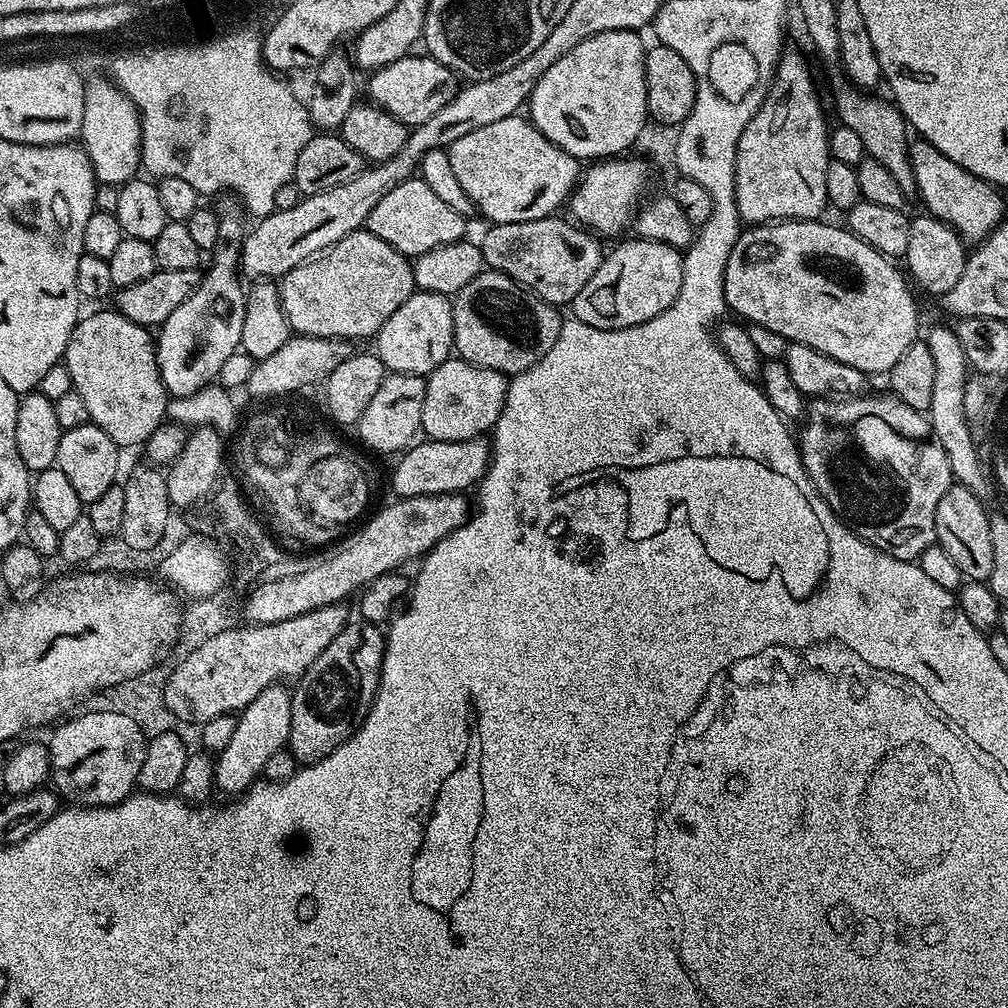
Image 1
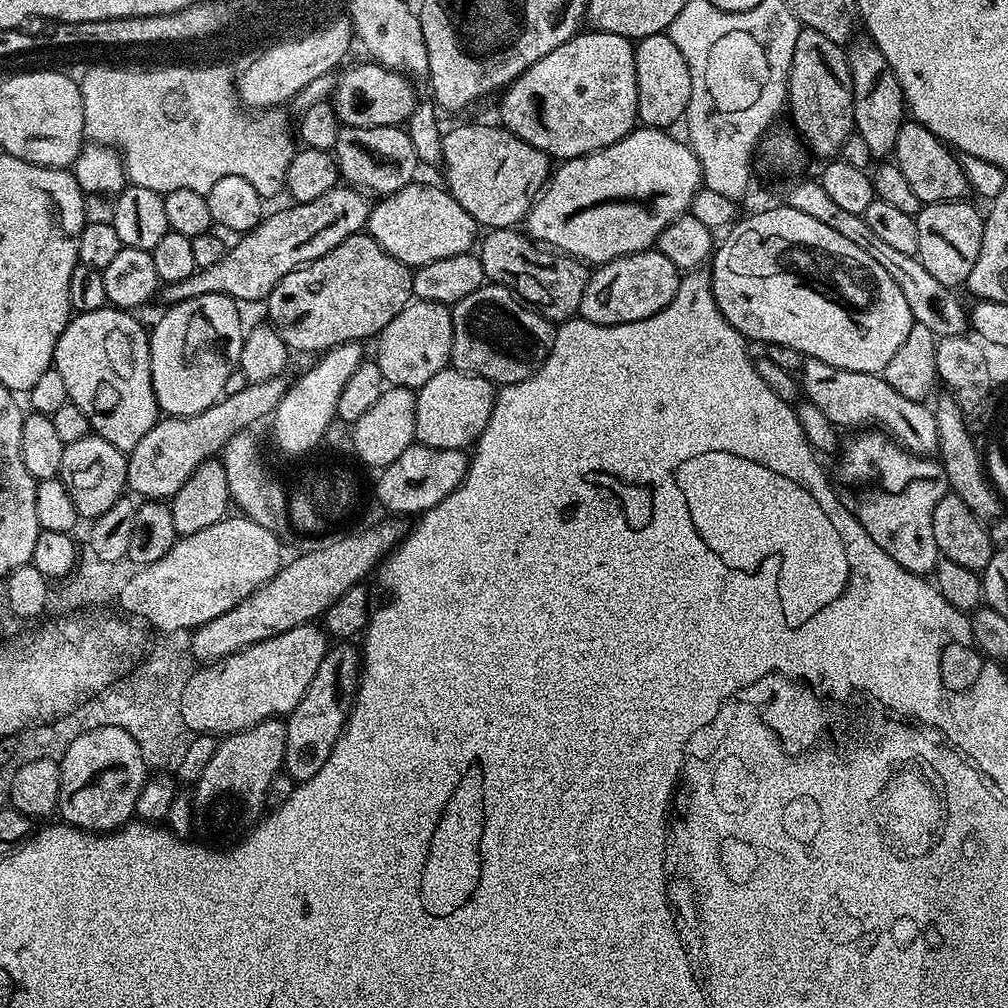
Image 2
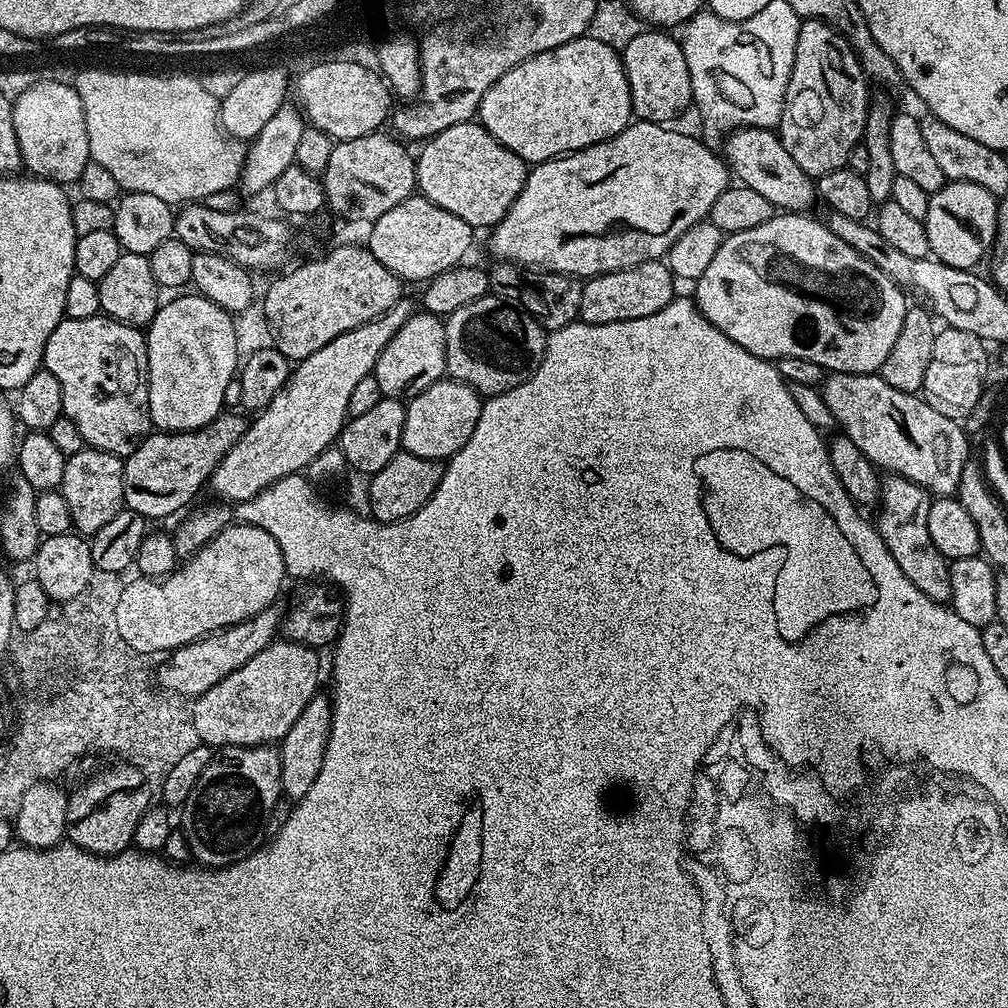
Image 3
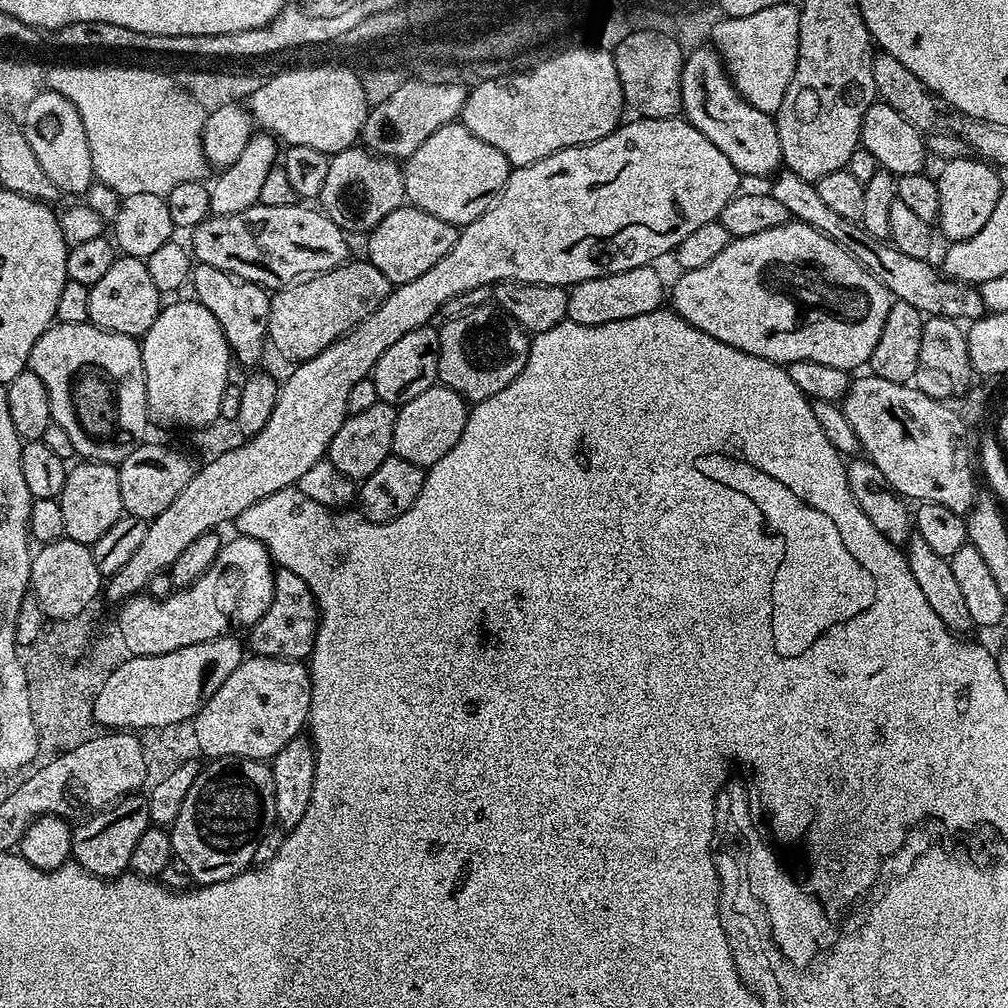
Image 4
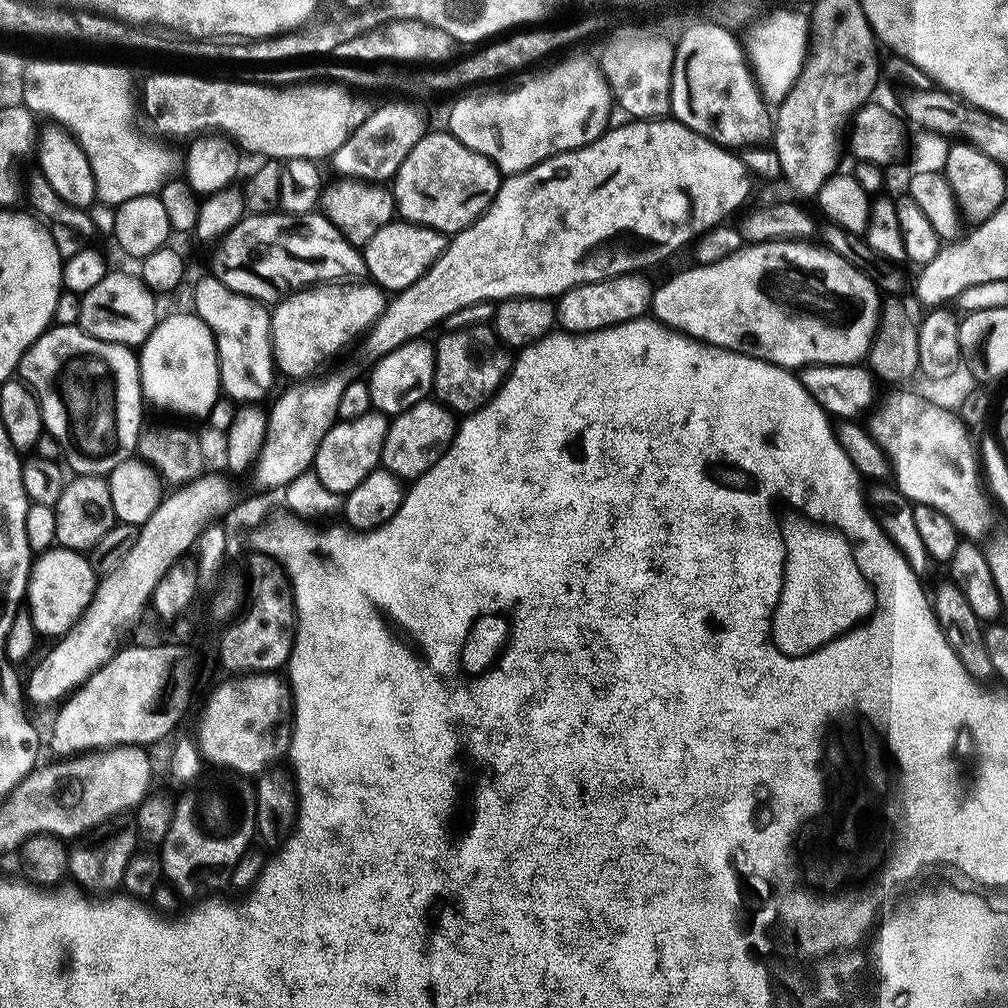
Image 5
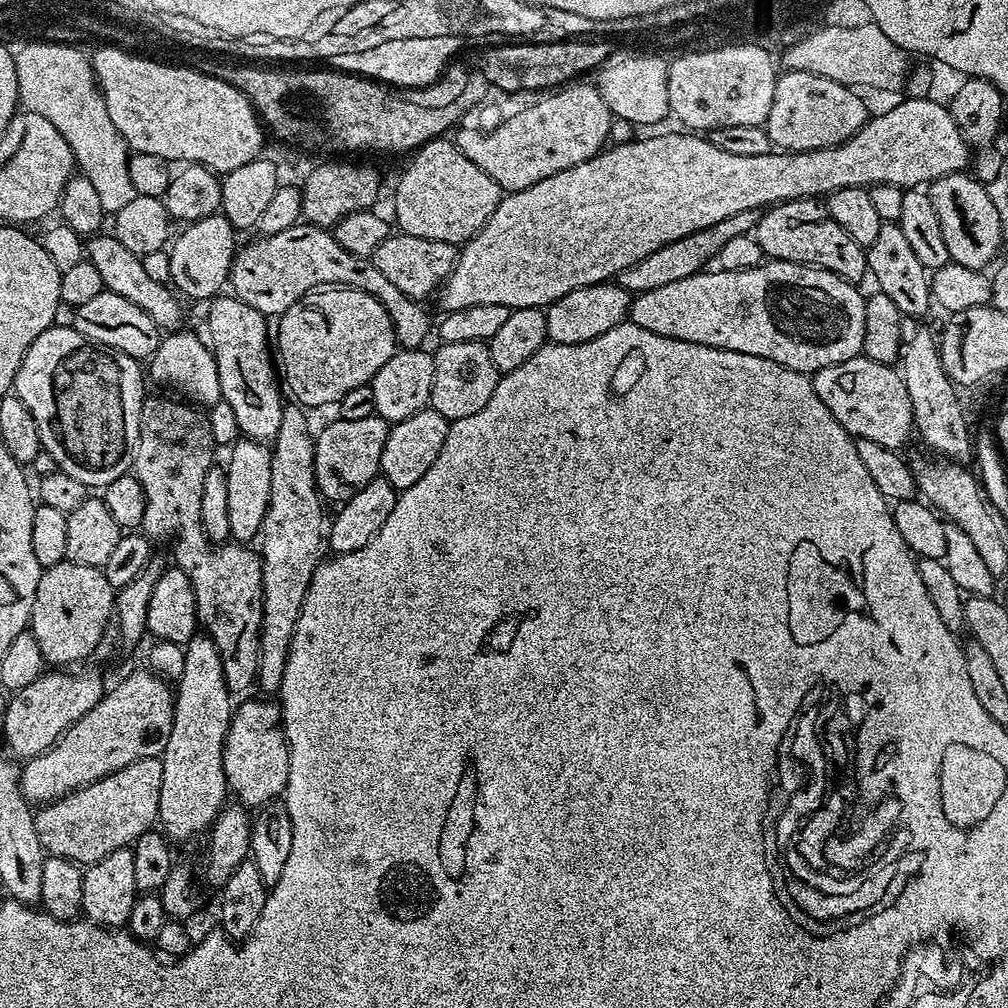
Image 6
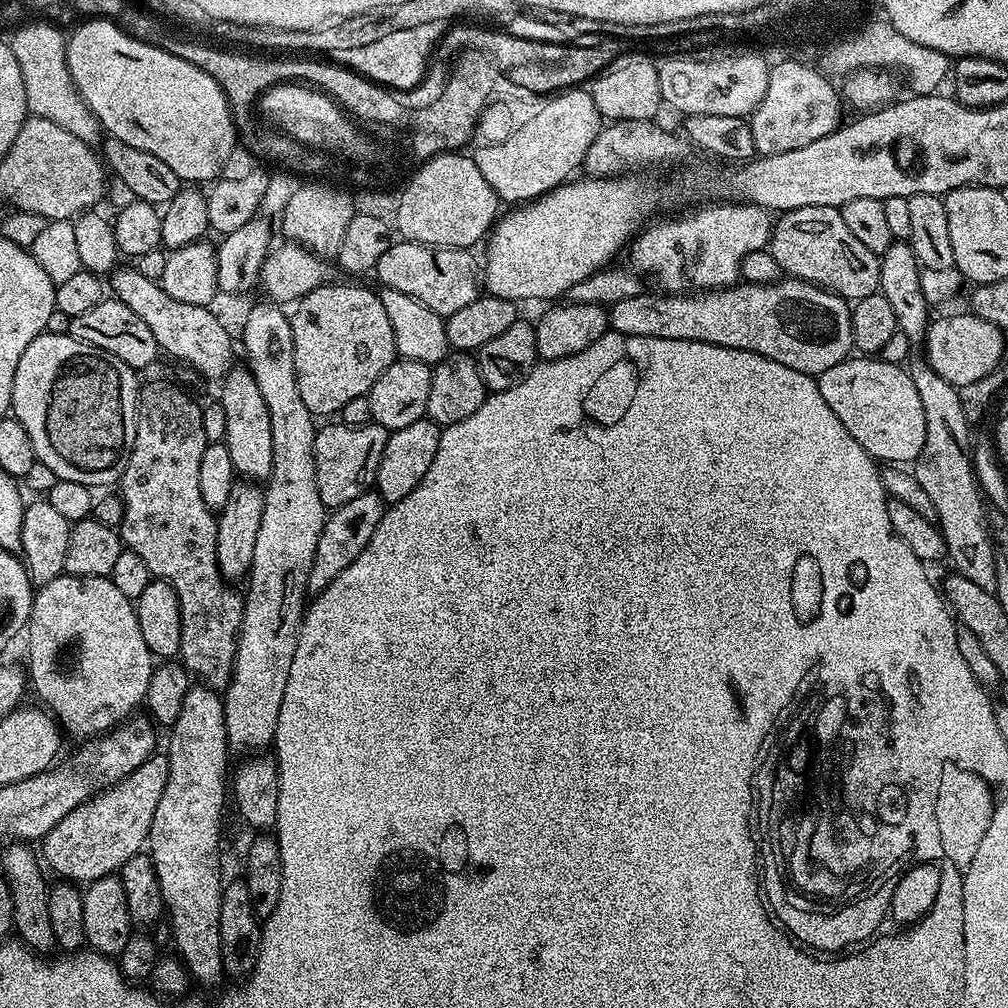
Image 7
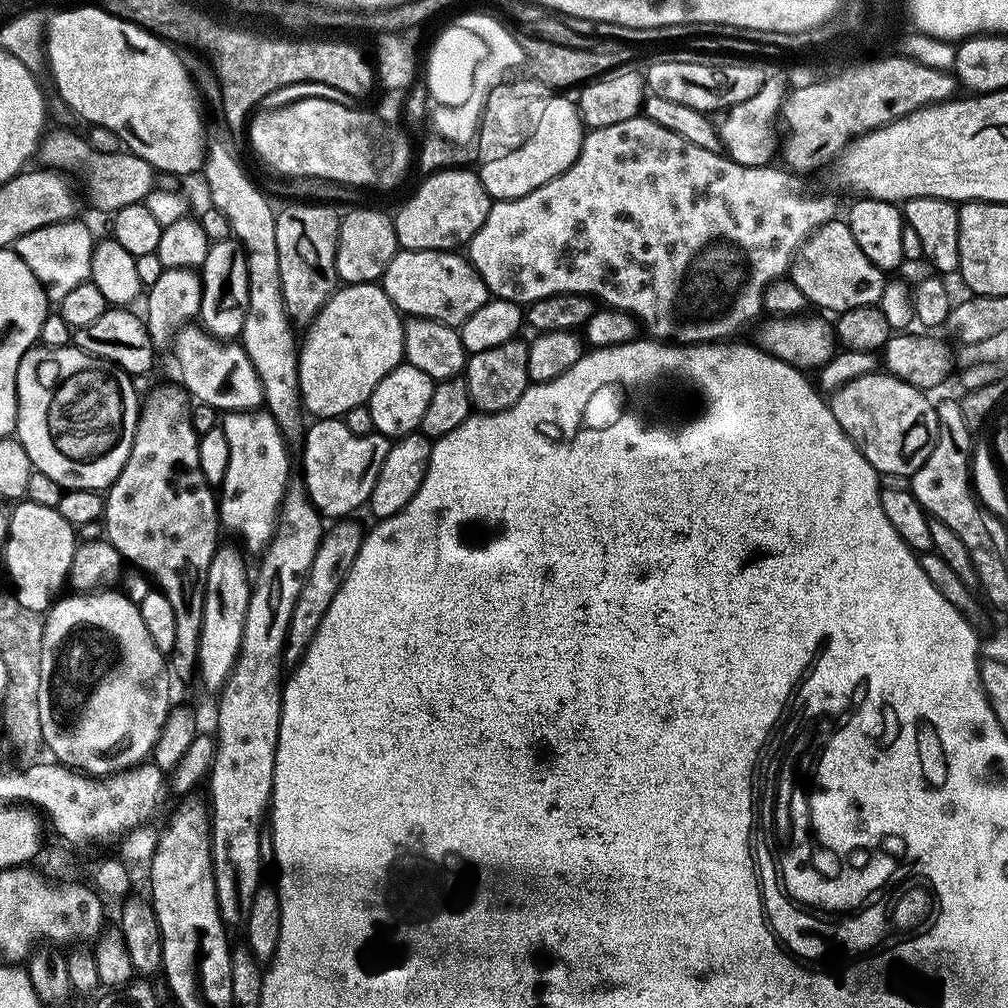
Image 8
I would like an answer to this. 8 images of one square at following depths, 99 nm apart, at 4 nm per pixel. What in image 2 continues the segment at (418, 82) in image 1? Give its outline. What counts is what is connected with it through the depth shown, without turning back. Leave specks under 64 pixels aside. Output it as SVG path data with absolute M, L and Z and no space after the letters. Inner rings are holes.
M375 62L367 63L357 68L345 67L339 73L334 89L334 107L341 125L349 128L403 125L418 103L416 88L412 85L415 83L403 72L393 72L391 68L384 68Z

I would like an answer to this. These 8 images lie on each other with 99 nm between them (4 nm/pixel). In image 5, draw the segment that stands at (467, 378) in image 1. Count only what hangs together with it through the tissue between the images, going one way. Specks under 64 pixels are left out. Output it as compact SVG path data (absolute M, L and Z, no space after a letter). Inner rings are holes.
M432 398L418 402L410 410L391 417L380 463L386 471L400 477L401 481L417 480L419 476L426 474L426 470L430 470L430 466L434 466L434 462L438 462L438 458L442 458L444 451L452 445L457 427L458 420L452 409L445 408Z

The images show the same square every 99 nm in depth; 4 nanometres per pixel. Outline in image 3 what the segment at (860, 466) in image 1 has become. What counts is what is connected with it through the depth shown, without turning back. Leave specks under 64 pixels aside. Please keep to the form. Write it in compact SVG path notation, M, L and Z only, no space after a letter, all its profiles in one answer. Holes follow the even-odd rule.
M889 475L880 485L880 517L874 520L874 527L886 550L894 554L894 562L898 562L902 574L906 574L906 578L910 578L910 582L914 582L922 594L934 602L947 605L951 601L950 561L940 553L938 546L934 546L930 538L930 526L926 522L926 518L930 518L933 499L928 489L901 476Z

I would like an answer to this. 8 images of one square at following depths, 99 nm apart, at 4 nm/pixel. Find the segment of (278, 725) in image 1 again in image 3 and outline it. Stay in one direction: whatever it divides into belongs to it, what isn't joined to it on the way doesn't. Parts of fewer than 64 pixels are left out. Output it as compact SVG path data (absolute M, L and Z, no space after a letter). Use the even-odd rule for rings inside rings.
M257 744L254 748L222 748L213 755L212 761L198 778L197 784L182 805L178 820L184 830L186 842L190 842L192 859L208 870L229 868L265 847L269 835L268 823L274 806L282 799L280 786L280 753L275 747Z

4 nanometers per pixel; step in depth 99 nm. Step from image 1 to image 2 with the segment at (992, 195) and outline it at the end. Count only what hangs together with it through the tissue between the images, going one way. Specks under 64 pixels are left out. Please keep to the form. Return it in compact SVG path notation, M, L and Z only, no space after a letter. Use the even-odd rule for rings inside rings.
M905 119L898 130L894 162L898 170L902 170L902 175L910 181L910 186L914 194L918 194L921 205L962 200L969 195L970 187L961 161L944 141L939 140L930 130L926 130L926 126L922 126L917 120Z

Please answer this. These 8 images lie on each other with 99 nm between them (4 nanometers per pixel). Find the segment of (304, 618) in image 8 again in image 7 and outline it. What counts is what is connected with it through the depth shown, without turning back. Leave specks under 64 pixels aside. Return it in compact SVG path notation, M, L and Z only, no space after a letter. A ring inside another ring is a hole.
M369 490L351 502L346 502L341 508L335 509L325 519L308 579L309 593L317 594L323 591L326 586L330 586L330 582L334 582L334 578L338 578L338 574L342 574L342 570L346 570L346 566L350 566L356 561L358 554L362 554L362 550L366 550L370 538L374 538L374 534L378 530L378 522L384 516L385 511L386 505L381 500L379 492Z

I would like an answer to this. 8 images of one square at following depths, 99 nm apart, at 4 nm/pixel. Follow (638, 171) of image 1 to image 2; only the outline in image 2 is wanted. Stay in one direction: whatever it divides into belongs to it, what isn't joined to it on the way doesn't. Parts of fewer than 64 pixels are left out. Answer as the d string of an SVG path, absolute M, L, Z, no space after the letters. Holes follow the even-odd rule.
M637 126L633 128L630 134L626 134L618 142L614 142L602 150L589 152L586 156L576 156L573 160L557 163L554 171L548 177L548 183L545 184L543 192L536 197L535 202L532 203L532 209L528 211L526 217L528 228L526 227L526 232L537 244L547 246L549 249L555 250L565 256L573 256L576 260L582 260L589 266L609 264L611 260L617 260L635 252L649 251L655 245L656 239L662 234L662 230L666 230L666 226L670 226L670 222L674 222L691 209L694 194L701 186L700 160L692 152L691 147L687 143L684 144L676 141L671 131L662 128Z

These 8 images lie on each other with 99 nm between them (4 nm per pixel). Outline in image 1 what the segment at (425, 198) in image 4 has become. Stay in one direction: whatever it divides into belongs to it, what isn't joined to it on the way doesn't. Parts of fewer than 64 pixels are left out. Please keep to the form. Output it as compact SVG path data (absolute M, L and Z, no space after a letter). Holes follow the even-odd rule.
M520 114L490 122L490 126L478 126L478 130L462 134L462 138L458 138L458 142L454 142L446 151L450 158L450 170L454 178L458 178L462 190L466 190L472 199L473 209L477 213L481 212L492 224L530 222L553 215L565 207L582 175L581 161L566 150L554 146L550 138L533 126L531 119Z

